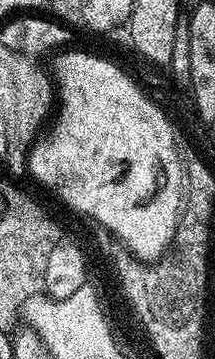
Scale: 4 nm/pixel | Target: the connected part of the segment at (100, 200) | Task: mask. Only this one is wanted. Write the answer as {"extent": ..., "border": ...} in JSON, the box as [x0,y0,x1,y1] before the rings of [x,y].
{"extent":[27,50,183,263],"border":[[[71,50],[54,56],[55,124],[51,132],[32,147],[27,157],[27,171],[37,182],[51,187],[65,206],[72,207],[79,215],[96,219],[107,230],[104,232],[118,240],[136,260],[153,263],[162,258],[172,244],[183,206],[180,162],[172,146],[171,130],[164,122],[167,114],[159,114],[155,103],[142,99],[139,91],[128,83],[131,75],[113,60],[91,51]]]}

